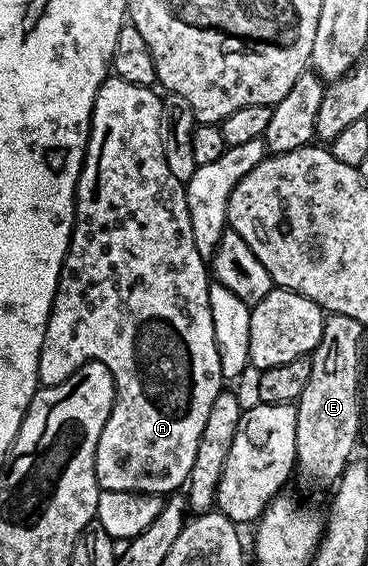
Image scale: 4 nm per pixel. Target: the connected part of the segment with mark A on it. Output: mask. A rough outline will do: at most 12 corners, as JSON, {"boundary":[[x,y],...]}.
{"boundary":[[108,77],[39,381],[117,405],[105,491],[186,484],[224,390],[162,98]]}

